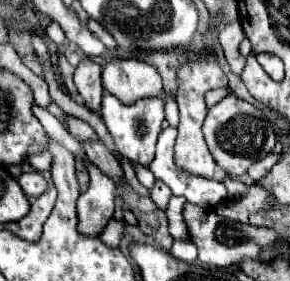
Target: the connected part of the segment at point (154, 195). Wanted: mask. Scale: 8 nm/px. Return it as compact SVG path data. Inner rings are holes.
M157 180L155 186L151 188L151 200L155 202L155 206L157 206L159 210L165 210L165 206L167 206L167 202L169 202L171 196L173 196L171 190L169 190L161 180Z

